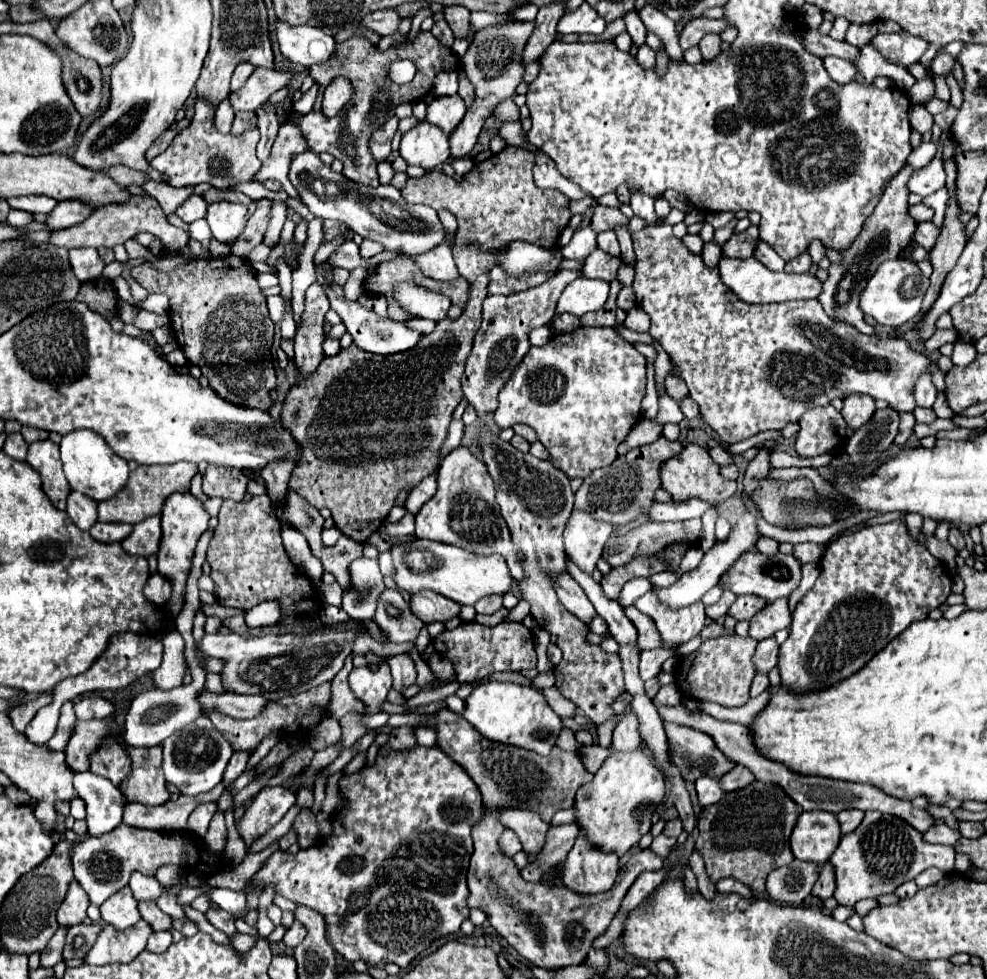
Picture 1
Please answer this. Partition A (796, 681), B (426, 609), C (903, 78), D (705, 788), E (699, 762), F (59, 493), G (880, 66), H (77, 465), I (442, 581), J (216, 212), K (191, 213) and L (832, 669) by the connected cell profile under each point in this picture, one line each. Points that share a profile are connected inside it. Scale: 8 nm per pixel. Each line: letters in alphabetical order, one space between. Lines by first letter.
A L
B
C G
D
E
F
H
I
J
K

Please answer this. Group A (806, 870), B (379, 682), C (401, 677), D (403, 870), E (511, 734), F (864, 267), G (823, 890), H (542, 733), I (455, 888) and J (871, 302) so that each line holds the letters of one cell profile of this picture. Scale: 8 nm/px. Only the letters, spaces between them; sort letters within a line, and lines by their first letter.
A
B
C
D I
E H
F
G
J

